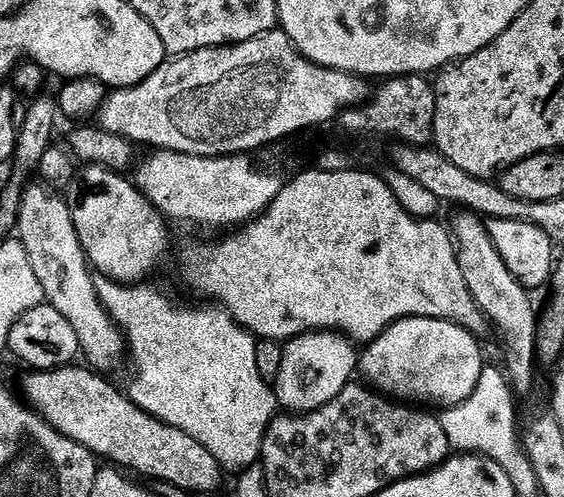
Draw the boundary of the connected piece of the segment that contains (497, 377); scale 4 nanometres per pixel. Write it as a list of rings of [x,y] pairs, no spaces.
[[[484,368],[478,379],[478,385],[474,387],[474,393],[462,403],[443,410],[439,414],[442,431],[446,431],[449,446],[457,454],[475,453],[477,457],[489,457],[491,461],[496,461],[502,466],[507,466],[508,461],[514,460],[516,456],[519,458],[522,453],[522,441],[518,436],[518,425],[516,429],[516,405],[512,400],[514,400],[514,394],[506,380],[503,368]]]

